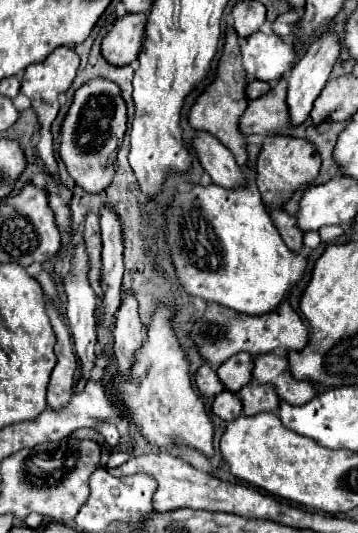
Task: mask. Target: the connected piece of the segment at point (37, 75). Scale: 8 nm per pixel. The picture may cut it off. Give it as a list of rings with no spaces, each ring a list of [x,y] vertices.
[[[61,46],[57,50],[53,50],[41,64],[33,64],[29,68],[25,68],[23,72],[23,80],[21,80],[21,92],[25,96],[29,96],[31,100],[31,106],[33,110],[37,112],[37,118],[39,118],[39,126],[41,126],[41,140],[37,144],[37,154],[41,158],[41,162],[45,164],[45,170],[49,174],[55,174],[57,172],[57,162],[53,158],[53,136],[49,132],[51,128],[51,122],[55,120],[57,112],[59,112],[59,102],[57,102],[57,96],[61,92],[65,92],[73,78],[75,78],[75,72],[79,68],[79,56],[75,54],[75,50],[71,50],[69,46]]]

